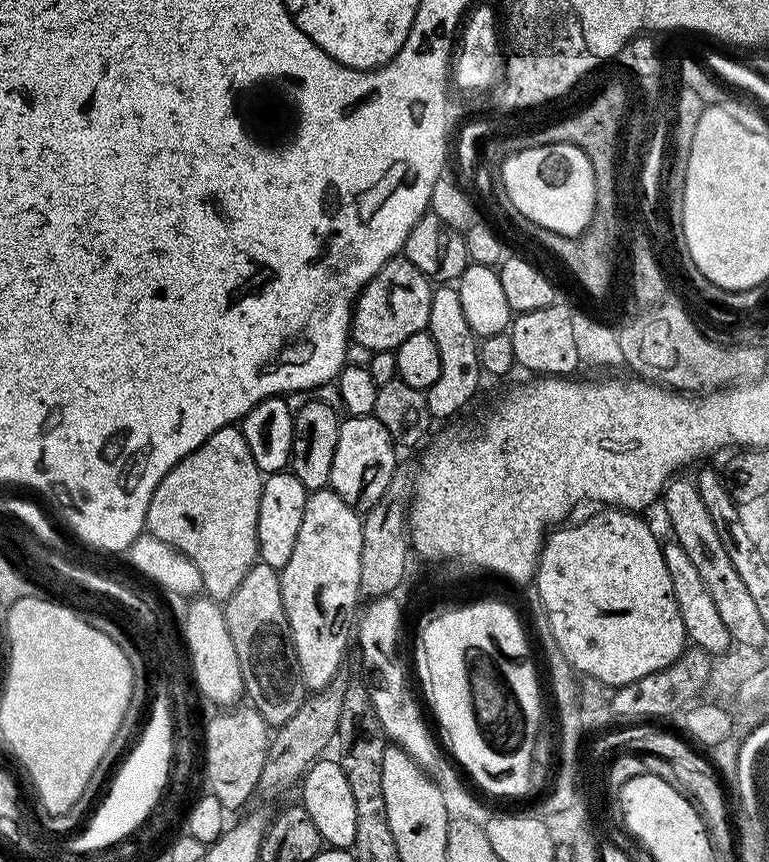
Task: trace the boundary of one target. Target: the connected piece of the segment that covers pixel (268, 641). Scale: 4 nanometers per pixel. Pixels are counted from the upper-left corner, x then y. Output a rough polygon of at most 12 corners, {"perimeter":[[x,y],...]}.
{"perimeter":[[253,564],[223,601],[245,697],[269,726],[306,689],[277,569]]}

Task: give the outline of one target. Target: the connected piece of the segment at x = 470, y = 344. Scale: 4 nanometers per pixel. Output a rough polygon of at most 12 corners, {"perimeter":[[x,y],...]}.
{"perimeter":[[433,287],[426,331],[442,371],[426,389],[433,421],[475,398],[478,338],[455,287]]}

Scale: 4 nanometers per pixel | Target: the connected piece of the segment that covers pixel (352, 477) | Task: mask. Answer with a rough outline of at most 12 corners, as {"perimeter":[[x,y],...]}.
{"perimeter":[[376,416],[341,419],[330,487],[369,512],[398,471]]}

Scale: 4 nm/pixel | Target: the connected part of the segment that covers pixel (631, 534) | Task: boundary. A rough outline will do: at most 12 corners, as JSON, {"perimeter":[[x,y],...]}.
{"perimeter":[[611,506],[547,533],[534,585],[605,686],[684,653],[664,549]]}

